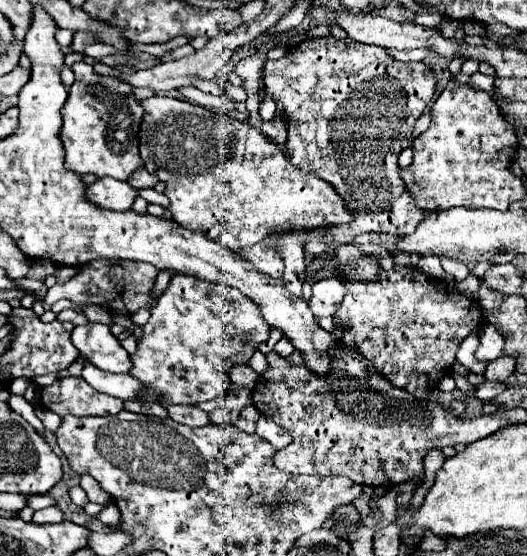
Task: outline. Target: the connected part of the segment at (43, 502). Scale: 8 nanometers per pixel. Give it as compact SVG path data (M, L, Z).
M30 495L28 497L28 505L34 509L34 511L38 511L38 509L46 509L46 507L50 507L50 505L56 505L56 501L50 497L50 495Z

